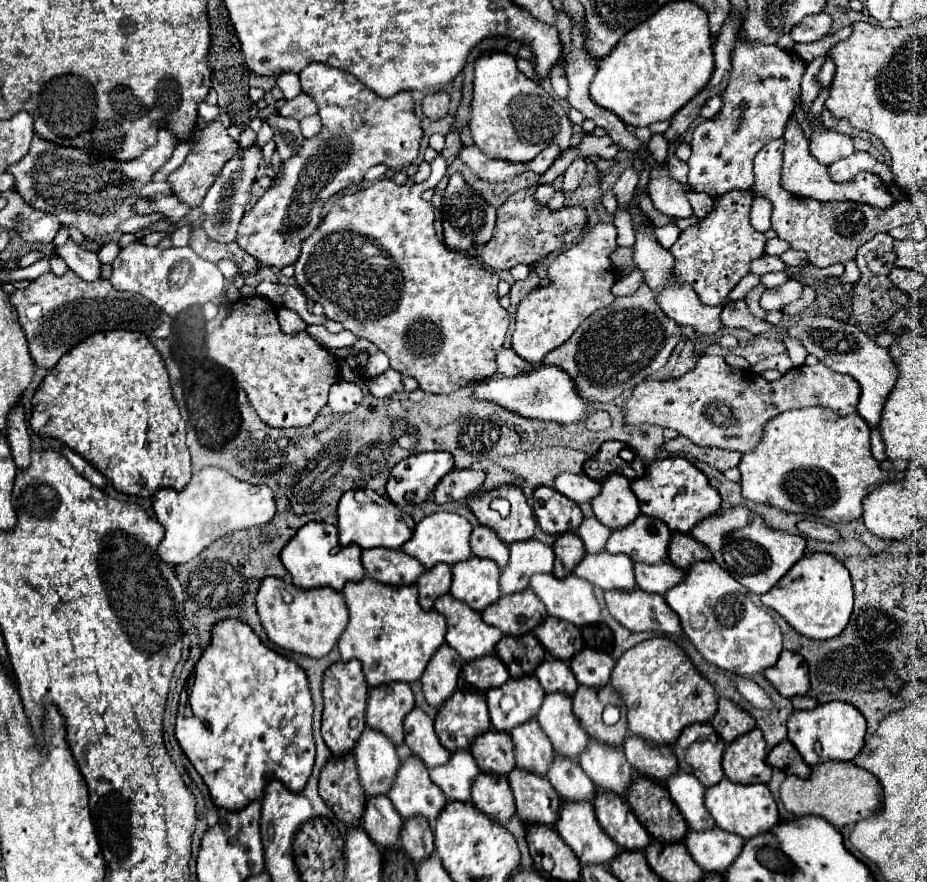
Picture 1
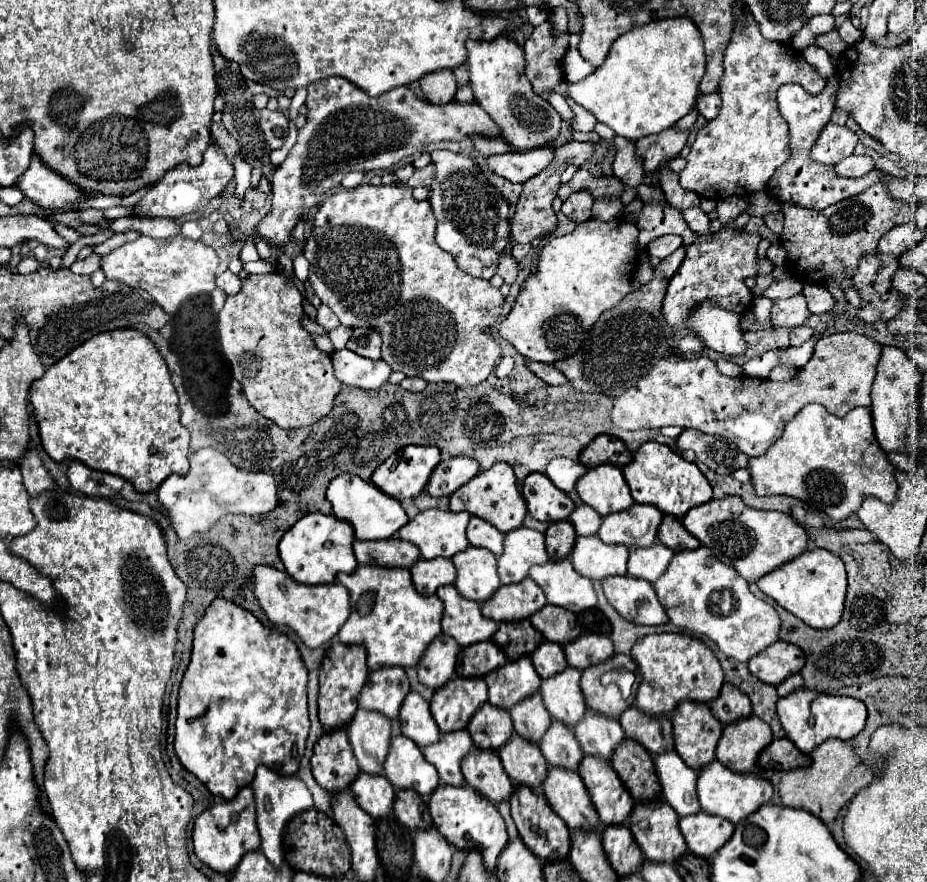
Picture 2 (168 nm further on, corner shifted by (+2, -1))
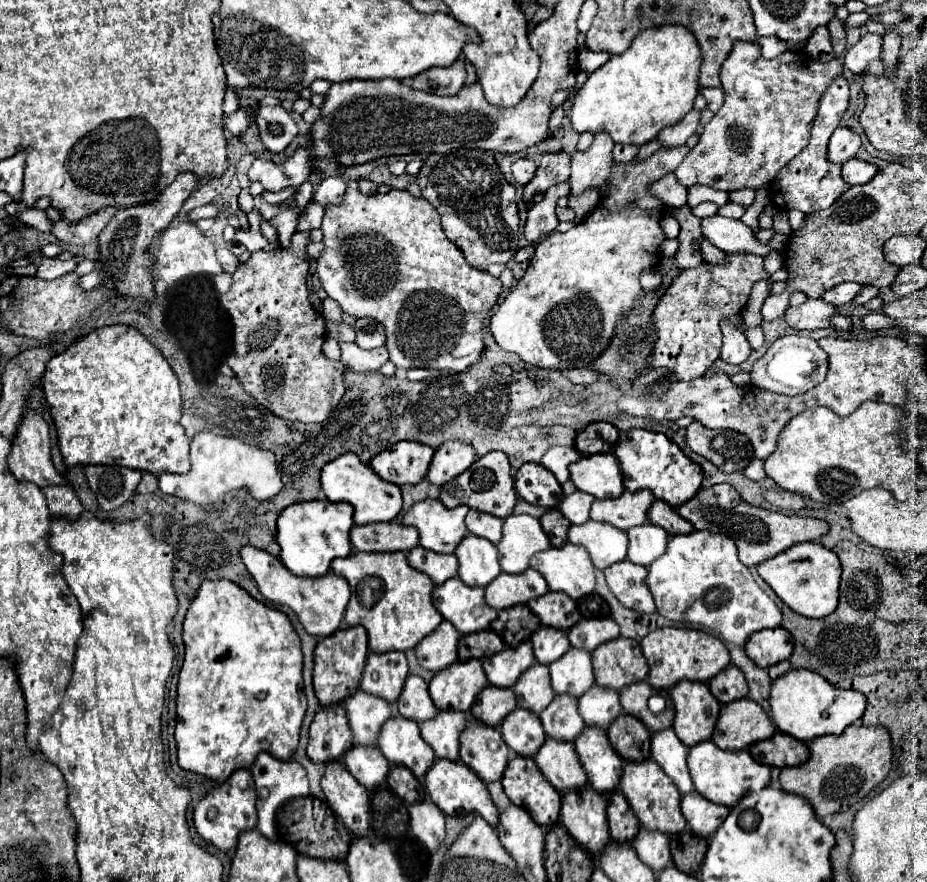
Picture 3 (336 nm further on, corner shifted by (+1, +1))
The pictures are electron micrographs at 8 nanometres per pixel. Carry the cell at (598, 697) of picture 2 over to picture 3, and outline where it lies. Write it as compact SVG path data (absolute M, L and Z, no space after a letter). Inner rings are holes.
M615 638L591 652L595 684L621 692L625 686L647 678L649 666L635 640Z

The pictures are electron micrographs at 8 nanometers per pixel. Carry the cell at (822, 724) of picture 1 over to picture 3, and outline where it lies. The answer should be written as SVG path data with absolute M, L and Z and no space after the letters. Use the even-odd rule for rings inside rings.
M791 670L785 676L773 680L771 686L771 716L781 732L811 742L819 736L841 734L847 726L861 720L867 700L857 690L841 690L829 684L815 672L809 670Z

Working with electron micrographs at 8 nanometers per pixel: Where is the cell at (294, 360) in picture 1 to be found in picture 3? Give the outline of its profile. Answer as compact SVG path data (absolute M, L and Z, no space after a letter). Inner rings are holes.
M295 232L289 250L251 254L245 264L237 266L233 284L221 298L233 322L229 368L261 406L291 422L323 422L345 392L341 362L325 358L321 352L325 320L313 310L307 294L307 244L309 234Z

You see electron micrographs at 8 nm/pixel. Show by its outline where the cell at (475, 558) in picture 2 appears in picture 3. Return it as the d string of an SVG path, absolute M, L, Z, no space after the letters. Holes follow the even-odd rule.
M473 534L465 536L457 546L455 556L459 560L459 578L467 586L485 588L501 574L497 562L497 548L485 538Z

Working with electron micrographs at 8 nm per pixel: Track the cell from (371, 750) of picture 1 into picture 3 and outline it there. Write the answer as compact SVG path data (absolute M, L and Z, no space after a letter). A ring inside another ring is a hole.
M357 690L355 696L345 700L349 726L357 746L377 746L381 726L391 718L389 702Z

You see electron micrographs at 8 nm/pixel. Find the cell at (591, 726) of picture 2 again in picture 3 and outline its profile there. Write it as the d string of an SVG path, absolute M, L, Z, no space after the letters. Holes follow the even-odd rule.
M595 684L589 692L585 692L585 696L579 698L579 714L585 726L607 730L609 724L613 724L613 720L617 720L617 716L623 714L619 692L599 688Z

